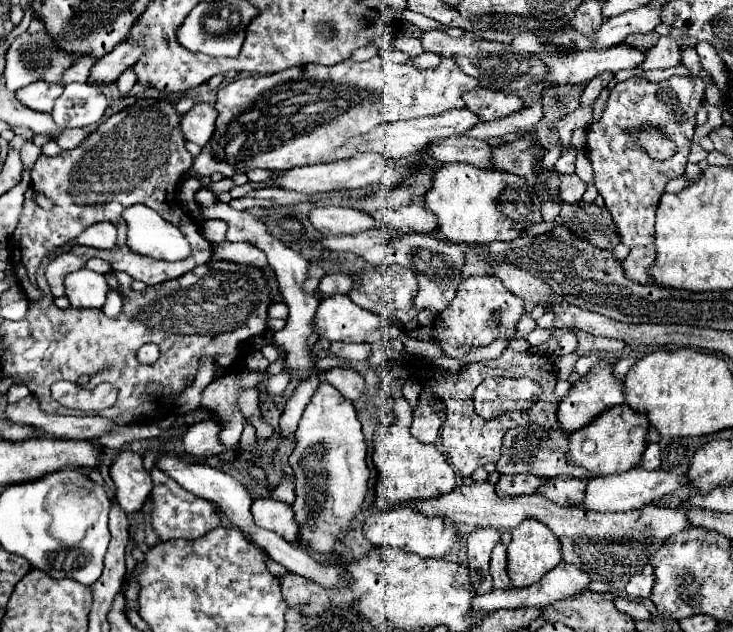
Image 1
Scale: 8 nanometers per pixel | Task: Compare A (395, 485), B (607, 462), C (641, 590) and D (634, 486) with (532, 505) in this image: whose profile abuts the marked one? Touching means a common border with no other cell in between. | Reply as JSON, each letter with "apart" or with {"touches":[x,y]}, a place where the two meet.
{"A":{"touches":[432,497]},"B":"apart","C":{"touches":[633,575]},"D":{"touches":[609,511]}}

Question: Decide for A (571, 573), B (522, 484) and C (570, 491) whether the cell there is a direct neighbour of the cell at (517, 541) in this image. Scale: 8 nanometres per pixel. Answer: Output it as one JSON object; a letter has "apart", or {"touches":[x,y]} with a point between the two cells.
{"A":{"touches":[538,580]},"B":"apart","C":"apart"}

